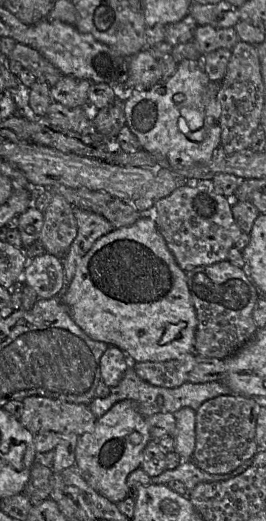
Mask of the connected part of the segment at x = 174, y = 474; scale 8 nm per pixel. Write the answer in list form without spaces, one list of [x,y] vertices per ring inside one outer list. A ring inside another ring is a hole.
[[[182,461],[175,469],[166,469],[161,474],[151,477],[152,484],[166,484],[171,480],[183,482],[191,489],[201,482],[222,481],[242,473],[248,462],[228,474],[209,474],[200,469],[193,461]]]

